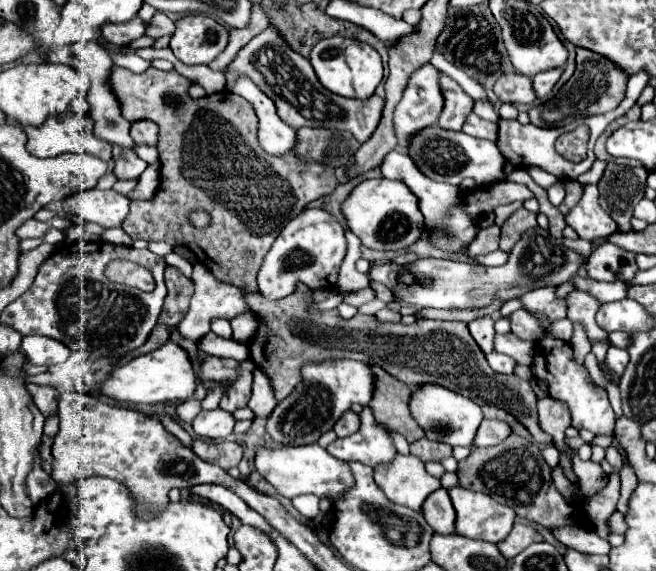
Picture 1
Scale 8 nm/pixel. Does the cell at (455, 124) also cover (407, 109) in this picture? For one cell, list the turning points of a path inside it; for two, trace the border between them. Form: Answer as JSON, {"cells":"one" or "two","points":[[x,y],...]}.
{"cells":"two","points":[[437,123],[440,117],[440,112],[443,110],[444,107],[443,91],[441,91],[439,85],[439,72]]}

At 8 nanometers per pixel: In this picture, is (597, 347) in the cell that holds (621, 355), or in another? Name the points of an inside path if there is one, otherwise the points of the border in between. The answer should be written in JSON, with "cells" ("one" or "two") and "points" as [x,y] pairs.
{"cells":"two","points":[[607,376],[612,375],[611,371],[605,365],[608,348],[610,348],[611,345]]}

